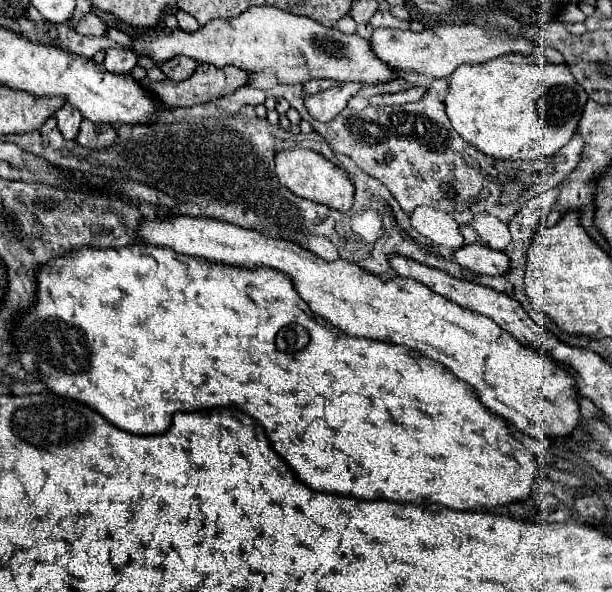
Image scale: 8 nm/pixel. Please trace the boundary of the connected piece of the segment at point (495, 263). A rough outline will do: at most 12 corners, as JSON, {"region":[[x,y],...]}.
{"region":[[484,244],[462,246],[454,260],[476,274],[498,276],[508,254]]}

